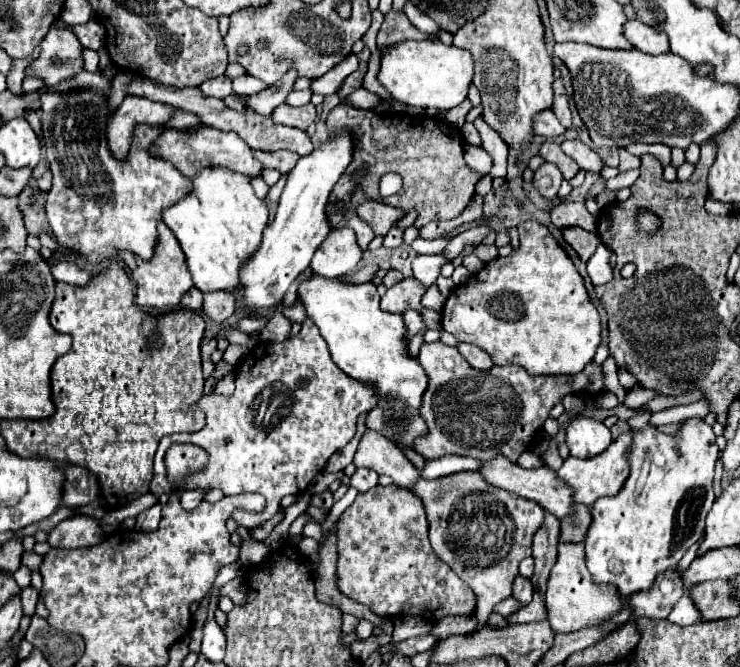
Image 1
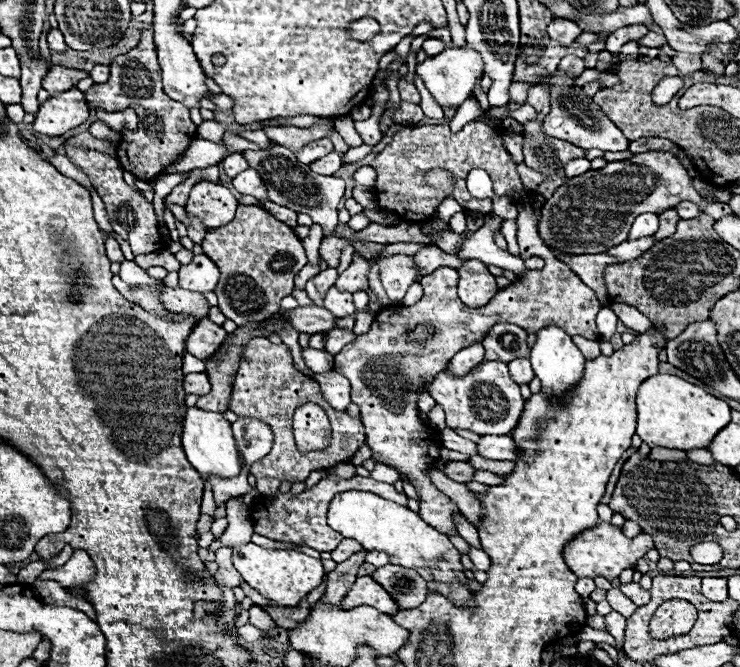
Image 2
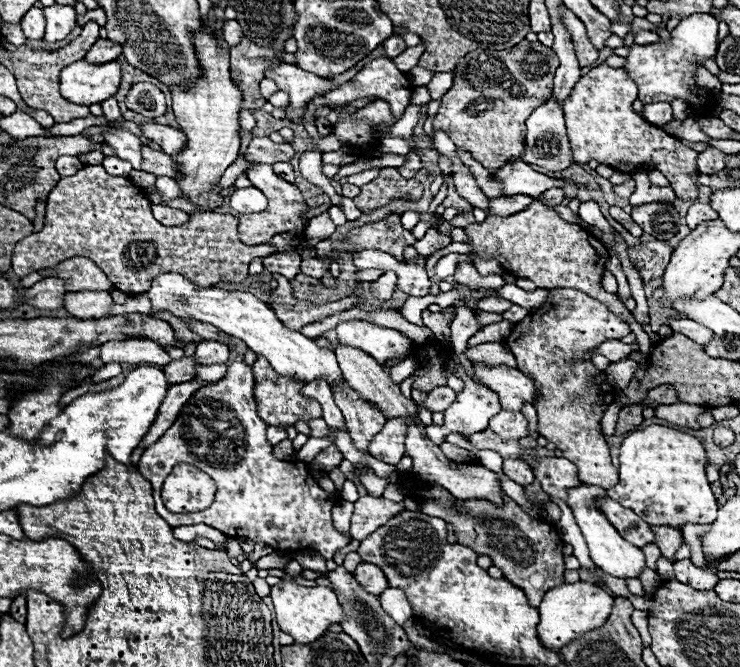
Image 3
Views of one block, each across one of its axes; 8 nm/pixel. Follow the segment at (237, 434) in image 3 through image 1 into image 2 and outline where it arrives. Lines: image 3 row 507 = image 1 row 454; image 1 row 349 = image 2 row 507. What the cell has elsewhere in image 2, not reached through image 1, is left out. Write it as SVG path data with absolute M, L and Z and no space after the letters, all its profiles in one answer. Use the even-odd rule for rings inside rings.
M326 476L322 478L316 486L312 486L310 490L304 490L298 496L292 494L280 494L280 498L260 498L258 500L258 508L254 508L252 514L252 522L254 522L254 532L270 538L270 540L280 540L280 542L292 542L292 544L304 544L310 546L318 552L332 552L340 540L342 534L334 532L328 524L326 524L326 508L330 504L330 500L338 494L338 492L346 492L350 488L362 488L366 492L374 492L376 496L386 496L386 500L394 500L402 506L408 506L408 498L404 492L396 492L396 488L392 484L386 482L376 482L372 478L362 478L362 476L354 476L350 480L338 478L338 476Z

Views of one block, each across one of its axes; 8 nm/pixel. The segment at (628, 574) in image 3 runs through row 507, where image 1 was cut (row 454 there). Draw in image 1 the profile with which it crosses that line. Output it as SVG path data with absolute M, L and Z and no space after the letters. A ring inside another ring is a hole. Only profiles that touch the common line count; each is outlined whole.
M578 416L566 428L566 444L570 448L570 456L592 458L612 444L612 436L600 420Z

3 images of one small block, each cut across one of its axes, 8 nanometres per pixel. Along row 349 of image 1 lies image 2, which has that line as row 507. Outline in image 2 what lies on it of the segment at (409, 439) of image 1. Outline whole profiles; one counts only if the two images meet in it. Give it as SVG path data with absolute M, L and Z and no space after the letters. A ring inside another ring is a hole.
M348 490L336 494L328 508L328 524L344 538L358 540L366 550L390 554L392 564L418 570L418 574L428 584L434 582L434 586L428 586L430 592L442 592L444 596L450 596L450 600L454 600L454 604L458 606L470 604L472 590L464 586L466 576L462 574L464 566L460 564L460 552L450 544L448 536L426 524L410 508L384 500L380 496L376 496L378 500L372 498L372 492L362 490Z

